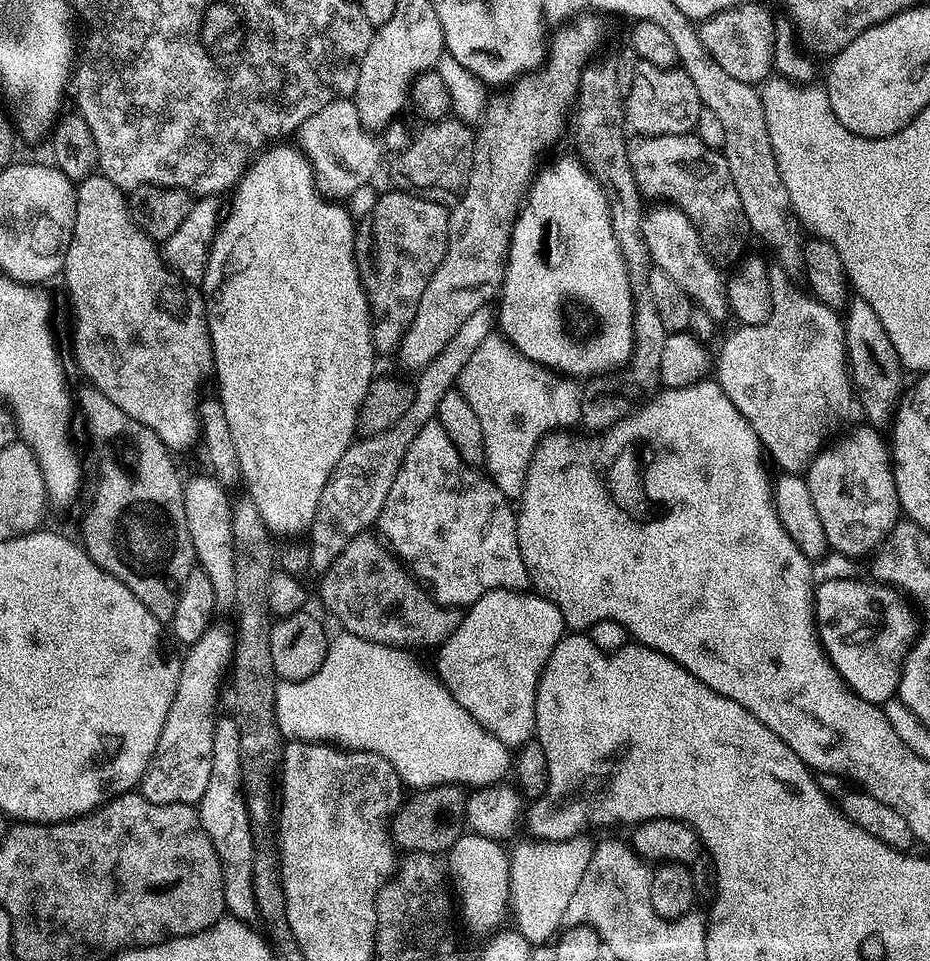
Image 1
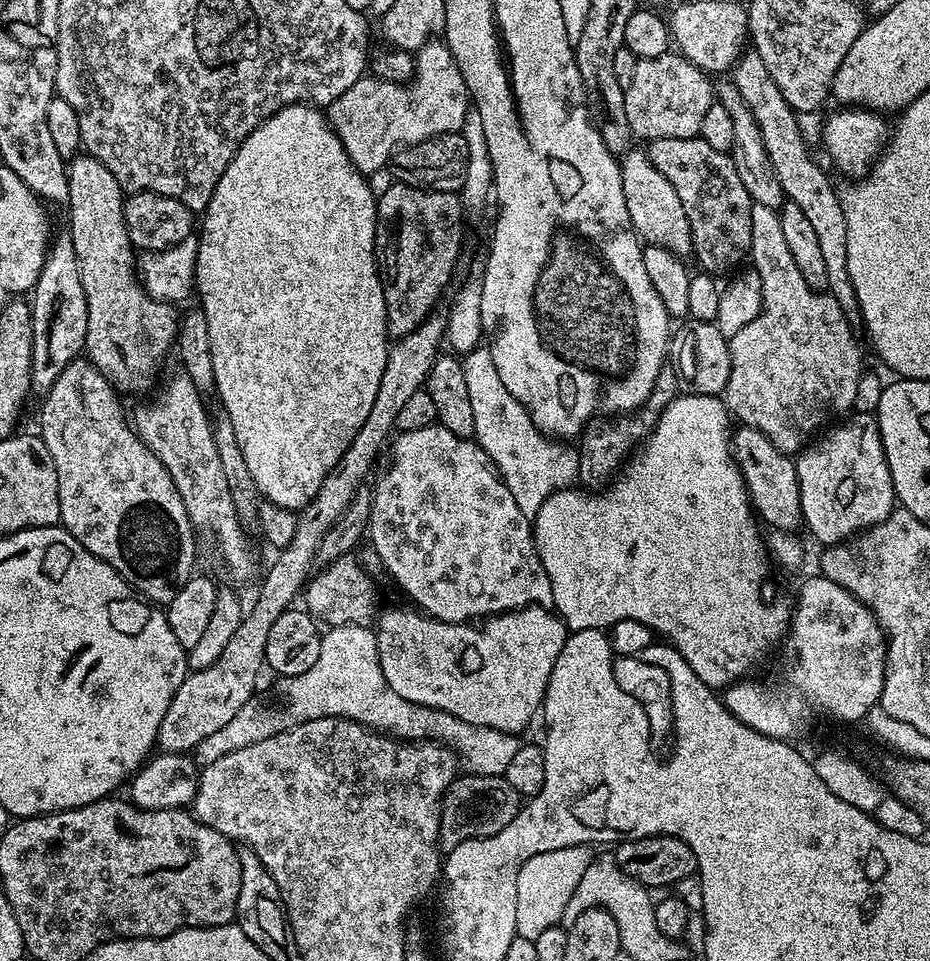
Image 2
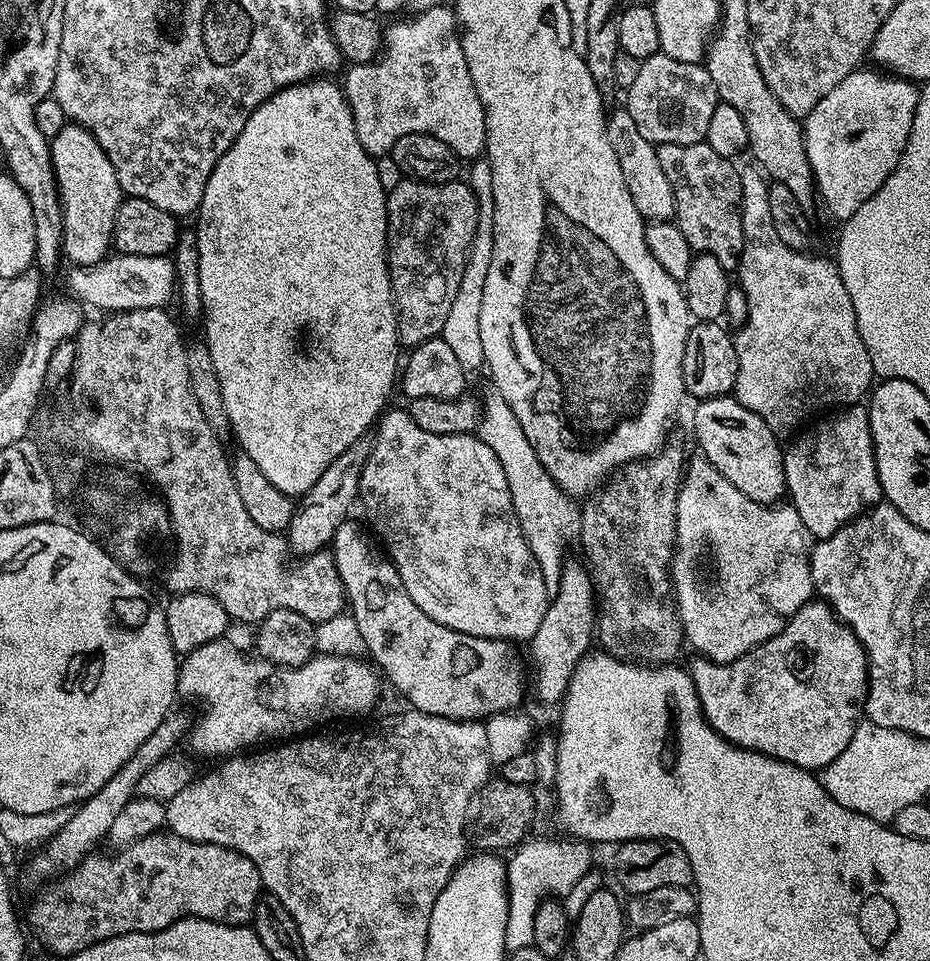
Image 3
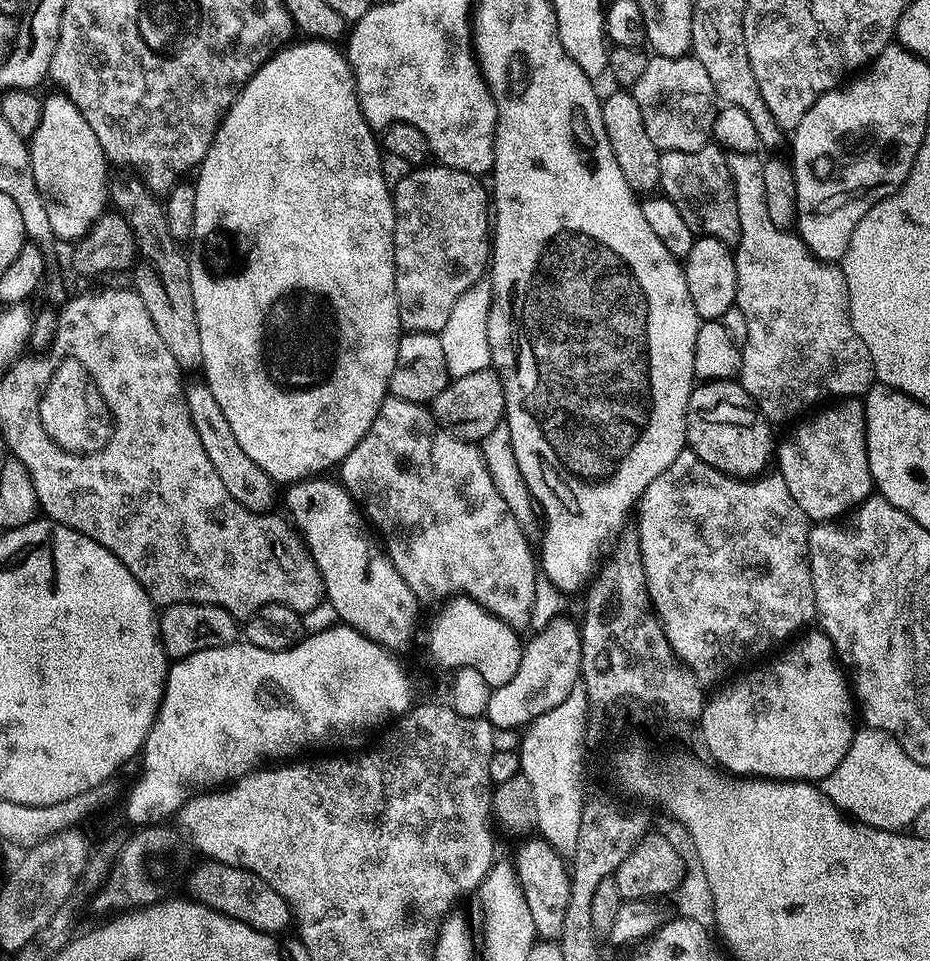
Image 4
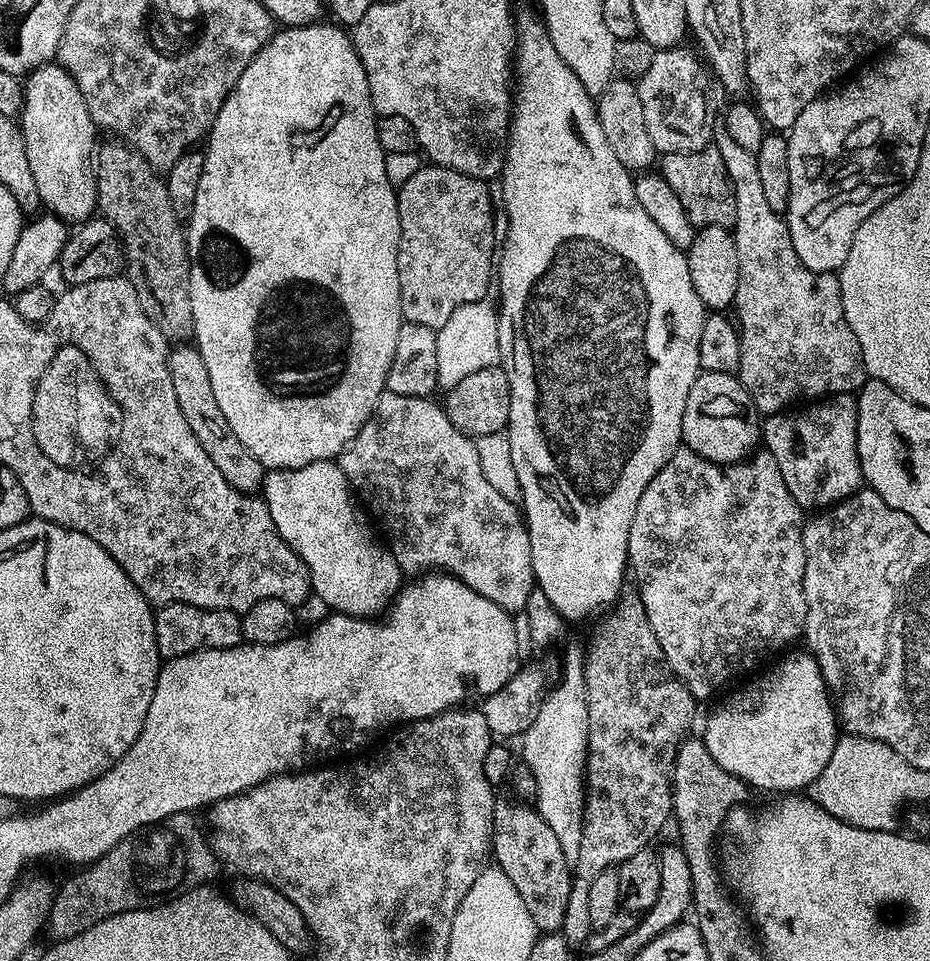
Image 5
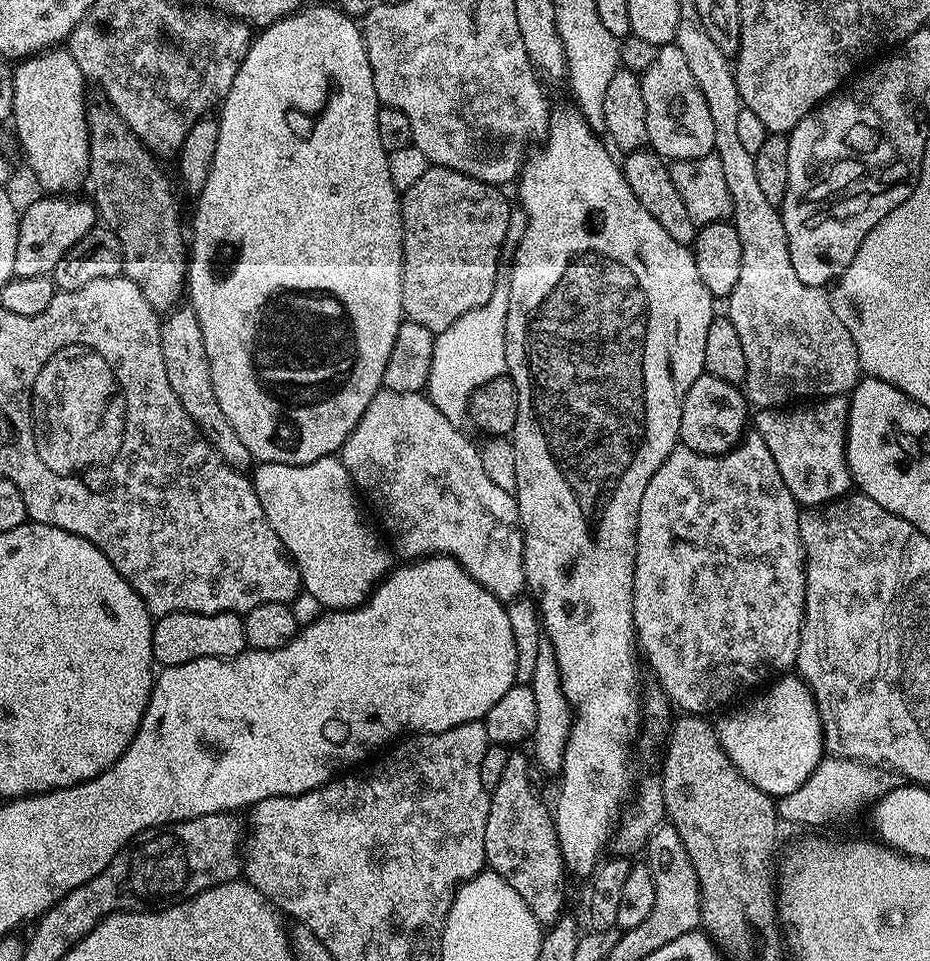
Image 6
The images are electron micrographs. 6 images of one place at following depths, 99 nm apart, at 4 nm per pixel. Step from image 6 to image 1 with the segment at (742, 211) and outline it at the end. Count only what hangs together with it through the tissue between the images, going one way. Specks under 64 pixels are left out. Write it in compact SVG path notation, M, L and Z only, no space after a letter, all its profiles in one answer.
M776 266L769 267L770 290L772 291L772 312L760 325L736 326L736 329L725 338L724 345L720 348L720 353L717 351L714 356L714 379L716 383L722 386L726 398L730 398L730 402L734 402L738 414L742 414L742 418L746 418L746 422L750 422L754 434L760 439L761 449L763 449L767 455L768 452L772 455L773 462L780 467L779 471L784 474L800 474L812 463L816 453L819 452L821 448L825 447L826 441L833 435L831 432L843 422L844 415L848 412L848 407L854 404L854 385L848 367L848 351L846 350L846 342L844 341L844 321L841 313L837 311L837 309L826 306L822 302L815 300L799 283L796 285L795 282L788 277L789 269L787 267L779 267L780 268L776 268Z

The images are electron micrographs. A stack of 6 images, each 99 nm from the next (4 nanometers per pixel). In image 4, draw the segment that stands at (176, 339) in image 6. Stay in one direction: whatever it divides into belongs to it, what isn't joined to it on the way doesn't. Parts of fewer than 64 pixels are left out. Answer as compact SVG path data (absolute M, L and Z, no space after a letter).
M207 383L190 384L185 389L187 406L191 412L191 420L198 430L198 436L202 440L206 454L210 456L210 462L214 465L214 470L218 471L222 478L222 484L235 501L238 501L251 512L261 514L271 511L276 498L276 483L270 479L269 475L248 454L238 443L238 438L234 435L234 430L230 427L230 422L222 413L221 406L214 399L214 394L209 390Z

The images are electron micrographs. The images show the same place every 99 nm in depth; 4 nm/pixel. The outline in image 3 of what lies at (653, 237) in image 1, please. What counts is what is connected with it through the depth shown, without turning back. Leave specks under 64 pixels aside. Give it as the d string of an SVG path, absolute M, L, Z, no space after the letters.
M620 106L617 112L607 113L608 125L606 134L610 138L610 146L614 146L614 154L618 158L618 166L622 170L622 178L626 182L626 190L630 190L630 198L634 198L634 206L645 221L672 220L676 214L676 199L670 186L670 178L658 163L656 145L646 142L638 130L634 118L630 118L627 107Z

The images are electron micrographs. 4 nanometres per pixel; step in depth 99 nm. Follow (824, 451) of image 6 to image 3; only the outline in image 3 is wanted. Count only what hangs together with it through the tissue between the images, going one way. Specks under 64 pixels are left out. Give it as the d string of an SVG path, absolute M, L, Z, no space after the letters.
M863 403L849 404L825 416L828 416L825 420L817 419L817 424L809 432L801 431L795 437L797 440L792 445L787 445L784 454L787 499L798 510L798 518L806 522L806 530L810 530L813 538L834 534L843 524L849 524L882 500L867 407Z

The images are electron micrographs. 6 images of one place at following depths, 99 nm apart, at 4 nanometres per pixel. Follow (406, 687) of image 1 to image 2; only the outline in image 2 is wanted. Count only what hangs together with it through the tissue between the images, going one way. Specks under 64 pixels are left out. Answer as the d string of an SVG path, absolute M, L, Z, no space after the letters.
M333 624L321 635L322 650L318 650L318 662L306 670L306 674L277 679L276 692L284 699L284 704L268 712L264 704L256 704L255 699L248 700L226 726L214 730L207 738L202 738L194 750L194 760L203 766L218 762L242 746L262 742L282 730L295 724L310 722L314 718L341 716L375 728L401 742L439 742L458 754L459 763L465 773L474 776L503 776L506 766L514 758L522 740L519 735L454 718L442 710L418 706L398 698L382 674L376 649L376 633L366 624Z

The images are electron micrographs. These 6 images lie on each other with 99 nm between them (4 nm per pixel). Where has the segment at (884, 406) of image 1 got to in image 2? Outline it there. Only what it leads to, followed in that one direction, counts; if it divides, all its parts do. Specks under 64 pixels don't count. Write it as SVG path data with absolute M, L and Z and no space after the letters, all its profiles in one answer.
M755 50L745 51L730 70L730 82L742 94L742 102L754 114L754 122L758 122L758 130L762 130L762 146L766 146L766 154L770 154L770 164L774 166L774 174L778 174L778 182L782 186L785 197L793 200L806 214L806 219L814 225L818 233L818 246L822 249L822 258L826 262L827 291L842 306L842 314L853 326L861 323L858 294L854 294L854 282L850 282L850 270L846 266L846 214L838 188L820 169L818 161L812 157L809 141L800 133L800 121L797 113L782 98L782 90L770 78L770 70L758 58Z

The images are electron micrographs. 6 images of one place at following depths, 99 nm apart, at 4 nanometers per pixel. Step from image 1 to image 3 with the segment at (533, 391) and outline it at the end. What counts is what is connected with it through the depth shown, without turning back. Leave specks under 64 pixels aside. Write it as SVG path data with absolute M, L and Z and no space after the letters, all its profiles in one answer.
M491 394L482 400L482 415L478 427L478 435L494 454L498 454L498 462L502 462L502 470L506 470L506 482L510 486L510 498L514 502L514 514L522 526L522 534L542 570L542 578L546 582L546 590L555 594L560 585L560 571L564 569L564 527L568 519L573 519L573 501L550 478L548 471L538 462L538 454L534 454L534 446L522 434L522 426L518 426L518 418L514 418L514 410L510 410L507 402L499 394Z

